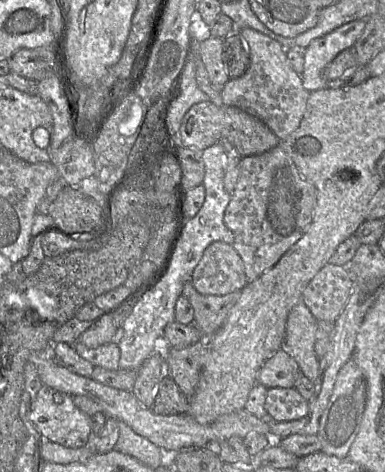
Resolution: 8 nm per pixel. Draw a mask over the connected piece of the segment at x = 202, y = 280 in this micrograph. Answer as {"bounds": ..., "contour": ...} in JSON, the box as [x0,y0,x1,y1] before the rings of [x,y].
{"bounds":[192,242,247,296],"contour":[[[213,242],[205,249],[192,275],[193,287],[205,296],[241,291],[247,283],[243,261],[233,246],[224,242]]]}

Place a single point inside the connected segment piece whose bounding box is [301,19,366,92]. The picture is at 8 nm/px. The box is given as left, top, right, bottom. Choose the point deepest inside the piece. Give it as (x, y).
(321, 51)

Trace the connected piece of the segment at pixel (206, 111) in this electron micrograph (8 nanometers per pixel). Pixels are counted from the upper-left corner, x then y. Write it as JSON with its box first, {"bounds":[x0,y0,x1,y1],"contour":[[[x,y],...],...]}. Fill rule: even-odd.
{"bounds":[178,101,279,157],"contour":[[[210,101],[193,105],[181,122],[178,147],[204,151],[221,140],[227,140],[241,157],[260,155],[279,145],[278,137],[264,122],[242,109],[217,106]]]}

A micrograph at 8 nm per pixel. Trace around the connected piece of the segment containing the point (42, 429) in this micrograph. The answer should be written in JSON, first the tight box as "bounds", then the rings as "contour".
{"bounds":[28,385,90,448],"contour":[[[43,385],[33,401],[28,419],[40,433],[42,439],[68,448],[87,445],[90,435],[89,415],[81,411],[73,402],[73,396]]]}

